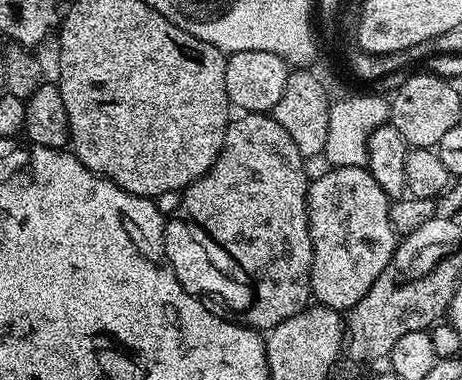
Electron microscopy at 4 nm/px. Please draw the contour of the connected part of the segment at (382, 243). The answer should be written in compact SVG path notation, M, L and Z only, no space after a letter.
M333 167L309 183L306 191L308 224L312 236L312 272L310 292L315 303L339 312L348 312L376 284L376 276L388 268L396 245L396 235L390 219L392 199L372 180L369 170L360 167Z

